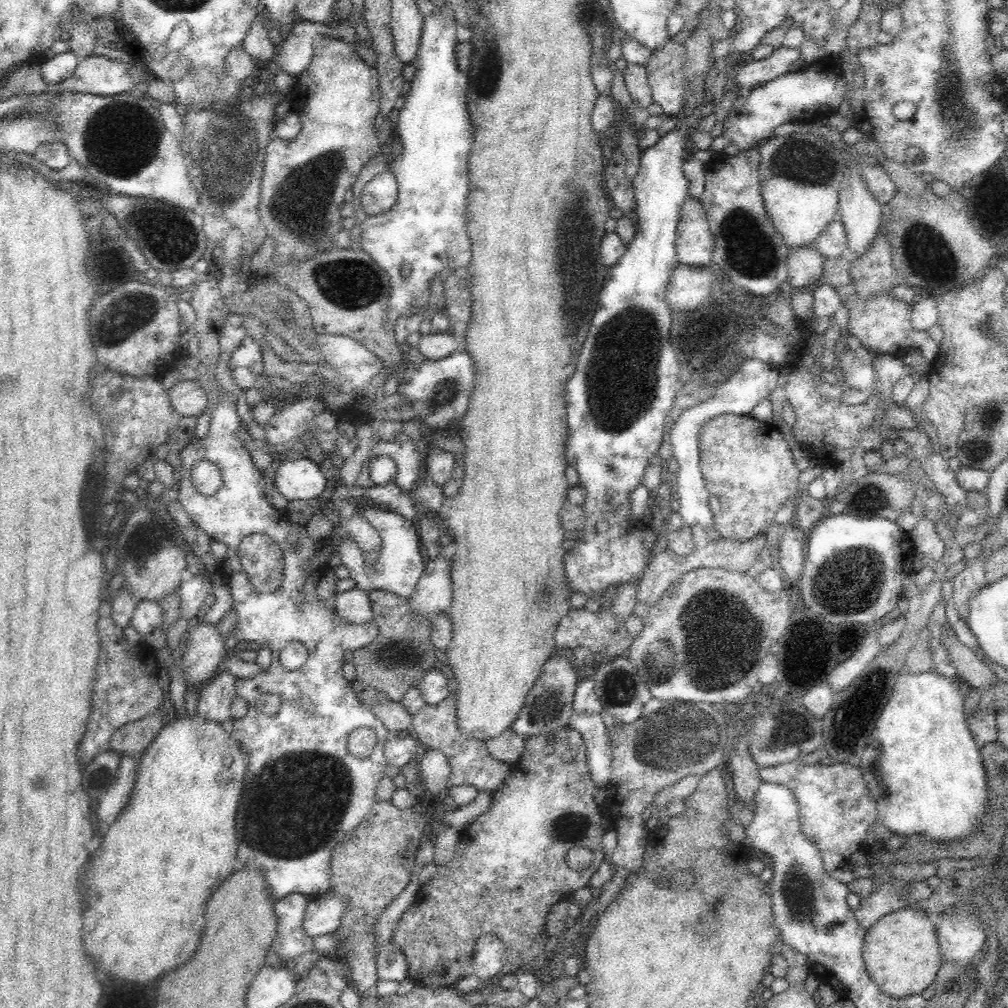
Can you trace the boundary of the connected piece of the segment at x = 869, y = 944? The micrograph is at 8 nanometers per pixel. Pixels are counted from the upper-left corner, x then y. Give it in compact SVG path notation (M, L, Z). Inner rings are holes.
M914 906L886 914L866 931L862 958L870 978L884 994L897 999L921 995L934 982L943 960L933 917Z

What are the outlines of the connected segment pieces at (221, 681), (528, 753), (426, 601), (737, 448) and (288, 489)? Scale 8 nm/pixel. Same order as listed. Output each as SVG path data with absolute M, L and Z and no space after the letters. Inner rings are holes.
M222 668L210 682L204 684L197 695L198 717L229 726L232 721L230 706L237 696L236 680L236 677Z
M566 726L562 730L558 730L550 735L536 735L526 739L524 754L514 764L510 774L503 780L503 783L493 791L493 799L488 810L478 816L472 824L468 824L465 830L459 831L458 842L456 842L456 854L446 864L437 865L431 880L420 885L415 901L406 909L392 931L391 941L403 950L405 959L408 961L408 977L416 985L430 988L452 987L455 986L460 978L472 975L474 972L472 955L474 954L476 941L482 935L498 937L505 944L507 951L510 952L510 956L512 956L511 966L514 969L521 966L520 958L532 948L534 940L545 932L545 922L552 907L562 900L572 899L577 889L589 886L594 871L598 870L598 866L607 858L601 845L605 832L604 824L602 824L601 807L594 803L595 787L596 785L592 781L592 777L590 777L587 765L587 751L583 736L577 730L574 730L571 726ZM574 846L589 848L593 852L593 860L589 868L583 869L580 872L574 871L566 865L566 855L570 848L574 848ZM438 964L443 966L443 972L436 971Z
M436 558L426 561L423 575L410 596L410 607L414 613L428 615L430 622L451 606L453 591L451 581L451 559Z
M720 414L702 426L699 434L699 467L708 492L721 502L720 511L713 518L713 527L720 537L746 542L764 533L768 526L774 524L776 512L799 496L800 471L792 456L780 429L772 423L759 422L751 415Z
M308 456L277 462L275 486L288 501L310 500L324 492L326 478L319 463Z

